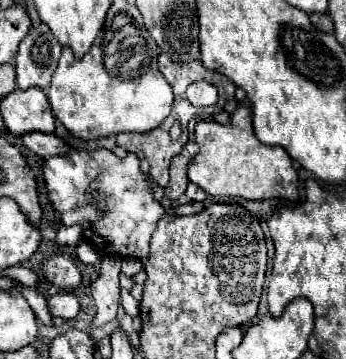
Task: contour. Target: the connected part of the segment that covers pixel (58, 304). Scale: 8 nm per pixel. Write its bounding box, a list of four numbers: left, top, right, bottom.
[47,292,81,320]

